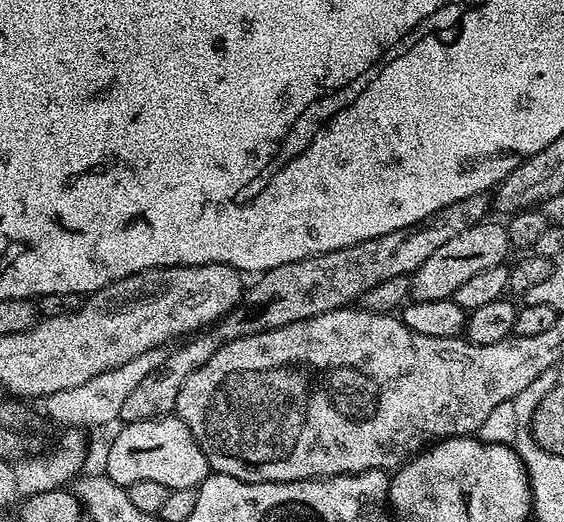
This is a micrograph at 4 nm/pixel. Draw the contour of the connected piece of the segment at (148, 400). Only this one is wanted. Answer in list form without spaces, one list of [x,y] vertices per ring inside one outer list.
[[[483,192],[470,198],[458,198],[458,202],[442,206],[442,210],[422,218],[422,222],[414,226],[406,226],[402,230],[370,238],[361,244],[346,246],[342,250],[323,252],[298,262],[286,262],[286,266],[278,266],[263,273],[257,279],[260,281],[253,288],[251,285],[241,296],[236,307],[231,308],[207,330],[199,331],[180,342],[185,344],[177,343],[177,348],[173,347],[169,351],[162,366],[150,370],[150,374],[146,374],[142,382],[138,382],[138,387],[126,397],[126,403],[122,405],[120,420],[124,424],[133,424],[159,420],[162,416],[175,413],[182,382],[186,382],[186,378],[198,366],[206,363],[226,342],[290,326],[290,322],[314,318],[330,310],[349,307],[353,302],[359,301],[366,290],[378,286],[378,282],[386,282],[386,278],[411,277],[418,266],[422,266],[422,262],[426,262],[426,258],[430,258],[434,250],[439,250],[446,242],[450,242],[450,238],[458,238],[462,230],[470,230],[470,226],[485,223],[487,216],[484,215],[488,208],[490,212],[489,197]]]

